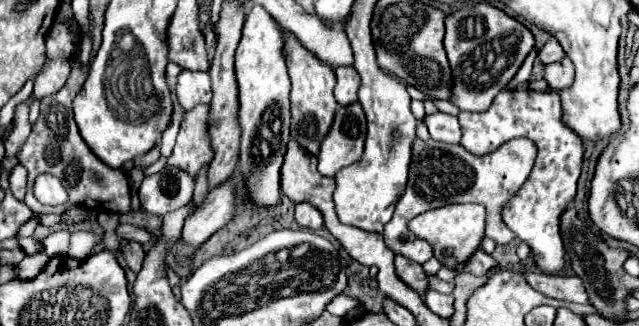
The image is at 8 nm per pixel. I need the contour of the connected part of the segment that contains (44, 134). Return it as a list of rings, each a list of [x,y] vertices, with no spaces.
[[[79,64],[77,68],[71,70],[67,84],[59,92],[41,100],[39,120],[33,124],[33,130],[31,130],[27,142],[23,144],[21,152],[17,154],[19,162],[29,170],[29,190],[27,190],[25,204],[31,202],[31,188],[33,188],[35,176],[49,172],[63,182],[63,186],[69,192],[71,204],[81,204],[95,212],[127,214],[131,210],[127,174],[123,170],[113,170],[107,164],[103,164],[99,158],[95,158],[93,152],[83,142],[83,138],[77,130],[77,124],[73,120],[71,100],[77,96],[83,82],[87,80],[87,76],[89,76],[89,64]]]

